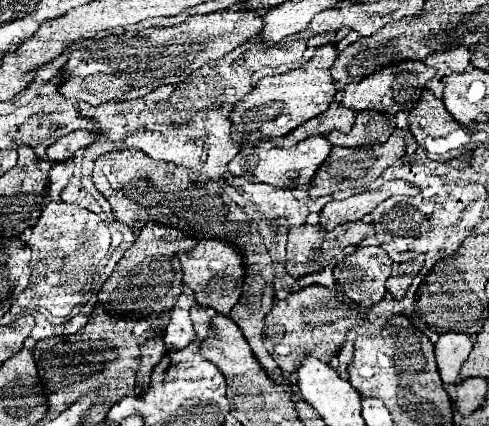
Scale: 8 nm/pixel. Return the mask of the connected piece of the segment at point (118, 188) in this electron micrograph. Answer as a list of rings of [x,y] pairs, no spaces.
[[[120,149],[100,155],[96,159],[92,177],[96,189],[108,199],[114,219],[132,229],[134,227],[142,229],[148,221],[156,221],[192,233],[196,235],[196,239],[228,241],[242,251],[244,265],[248,267],[246,267],[240,303],[230,311],[230,317],[246,335],[246,341],[250,343],[260,365],[266,369],[268,377],[280,381],[282,371],[262,343],[264,317],[272,309],[272,301],[274,301],[274,287],[272,287],[274,263],[264,247],[256,223],[218,187],[218,183],[186,167],[178,167],[166,161],[154,161],[140,149]]]

